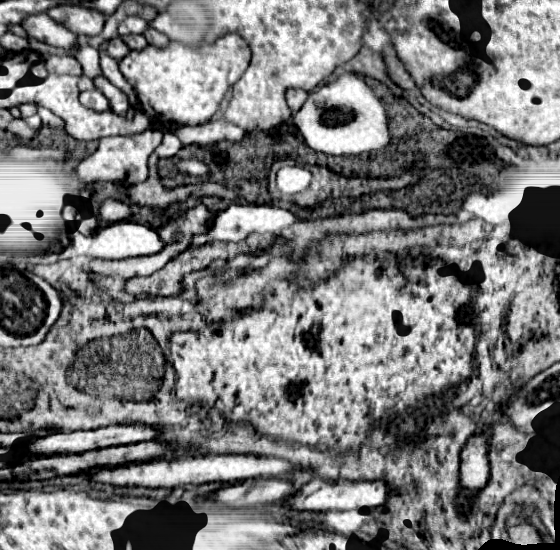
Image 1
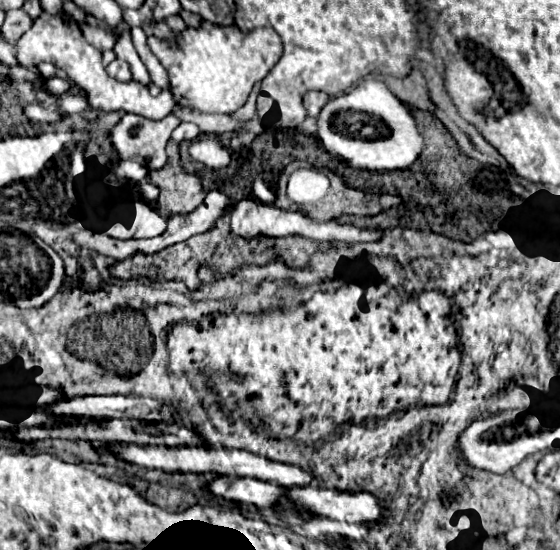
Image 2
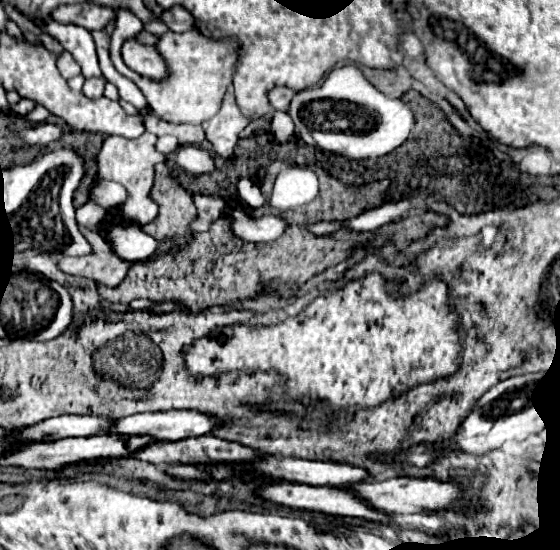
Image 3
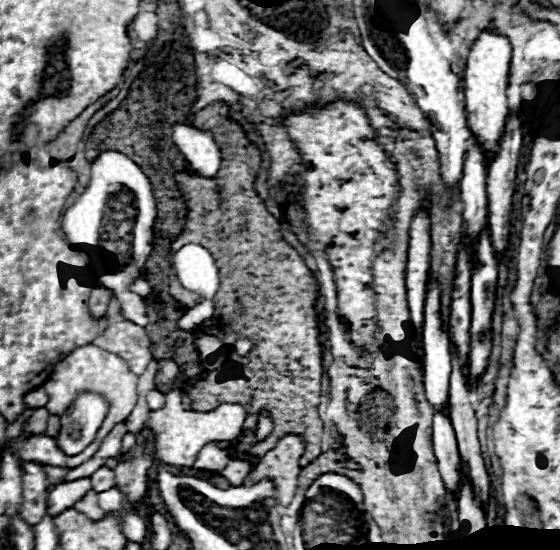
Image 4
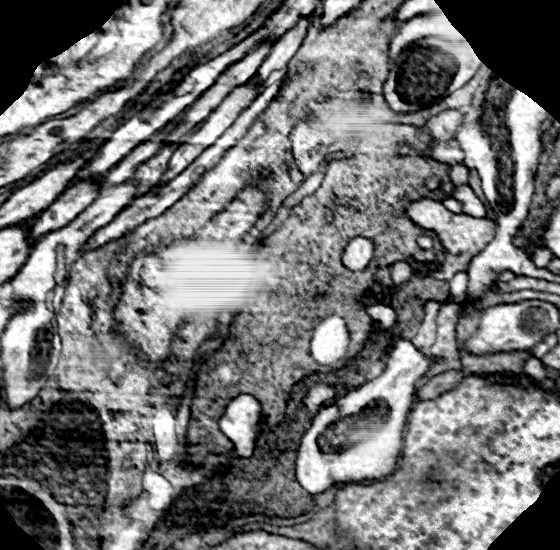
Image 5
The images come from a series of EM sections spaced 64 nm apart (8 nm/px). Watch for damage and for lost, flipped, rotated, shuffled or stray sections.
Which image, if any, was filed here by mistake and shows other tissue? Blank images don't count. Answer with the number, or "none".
none

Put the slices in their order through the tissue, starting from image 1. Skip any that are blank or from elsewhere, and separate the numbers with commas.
1, 2, 3, 4, 5

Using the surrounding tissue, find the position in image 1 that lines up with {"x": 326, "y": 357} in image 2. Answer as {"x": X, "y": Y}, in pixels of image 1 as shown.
{"x": 337, "y": 350}

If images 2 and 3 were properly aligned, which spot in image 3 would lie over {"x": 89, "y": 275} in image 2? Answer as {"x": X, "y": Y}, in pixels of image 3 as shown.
{"x": 91, "y": 302}

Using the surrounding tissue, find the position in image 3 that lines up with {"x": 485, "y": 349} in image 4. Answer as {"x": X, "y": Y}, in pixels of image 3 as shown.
{"x": 188, "y": 472}

